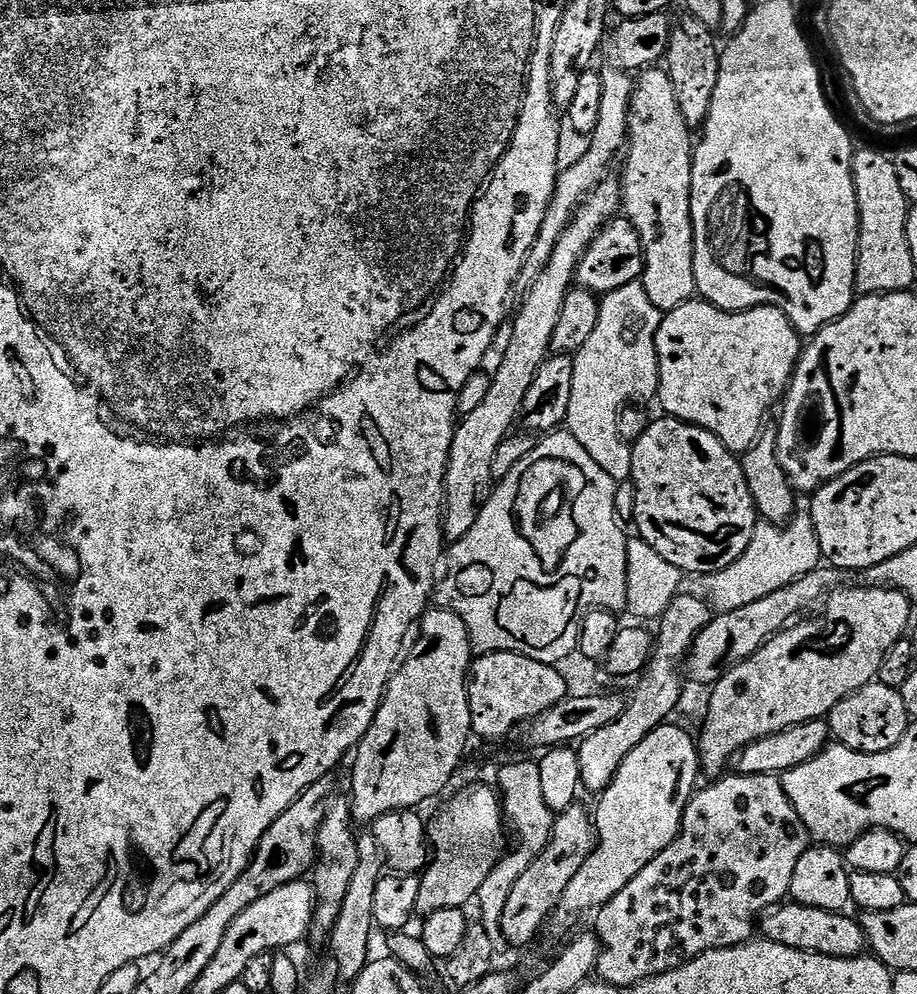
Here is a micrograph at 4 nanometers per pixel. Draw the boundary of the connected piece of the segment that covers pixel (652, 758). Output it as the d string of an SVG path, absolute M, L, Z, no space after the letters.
M672 723L659 724L653 732L646 734L643 742L634 746L630 754L626 754L622 766L618 766L618 774L610 782L607 790L599 793L600 805L594 808L598 833L596 848L590 854L590 858L582 862L582 870L574 874L570 886L566 886L558 906L552 911L550 932L552 928L554 935L560 936L567 928L574 927L579 916L584 916L587 912L595 913L609 904L614 894L626 890L626 886L630 886L633 878L642 874L642 870L646 870L646 866L654 862L654 858L658 858L658 854L662 854L662 850L666 850L666 846L670 846L670 842L674 842L680 835L684 823L684 811L697 787L696 772L699 773L701 767L698 744L693 733L691 736L686 729Z

